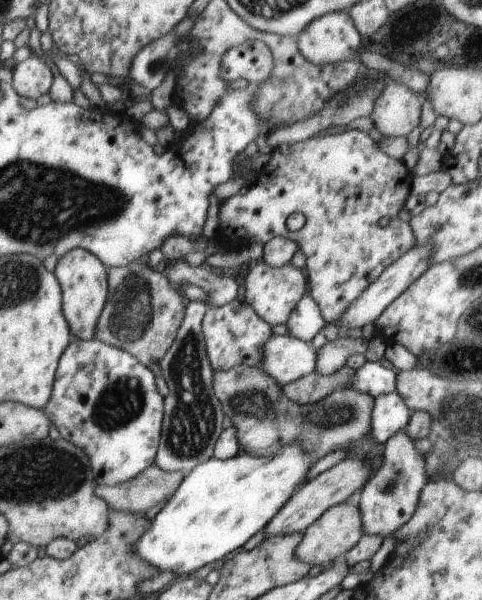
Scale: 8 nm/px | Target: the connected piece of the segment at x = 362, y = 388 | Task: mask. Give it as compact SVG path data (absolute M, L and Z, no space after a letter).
M366 361L361 368L355 370L351 379L351 388L373 398L381 394L391 394L397 390L397 374L383 367L379 361Z

